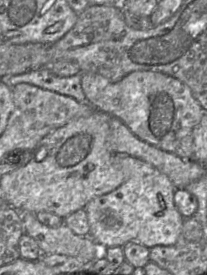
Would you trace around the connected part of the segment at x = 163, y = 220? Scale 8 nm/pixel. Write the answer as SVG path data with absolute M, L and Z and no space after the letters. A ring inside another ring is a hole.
M116 154L116 166L124 174L124 183L112 192L95 197L84 207L89 237L100 250L123 247L127 242L138 242L147 248L174 245L184 223L174 203L176 187L155 167L130 155Z

